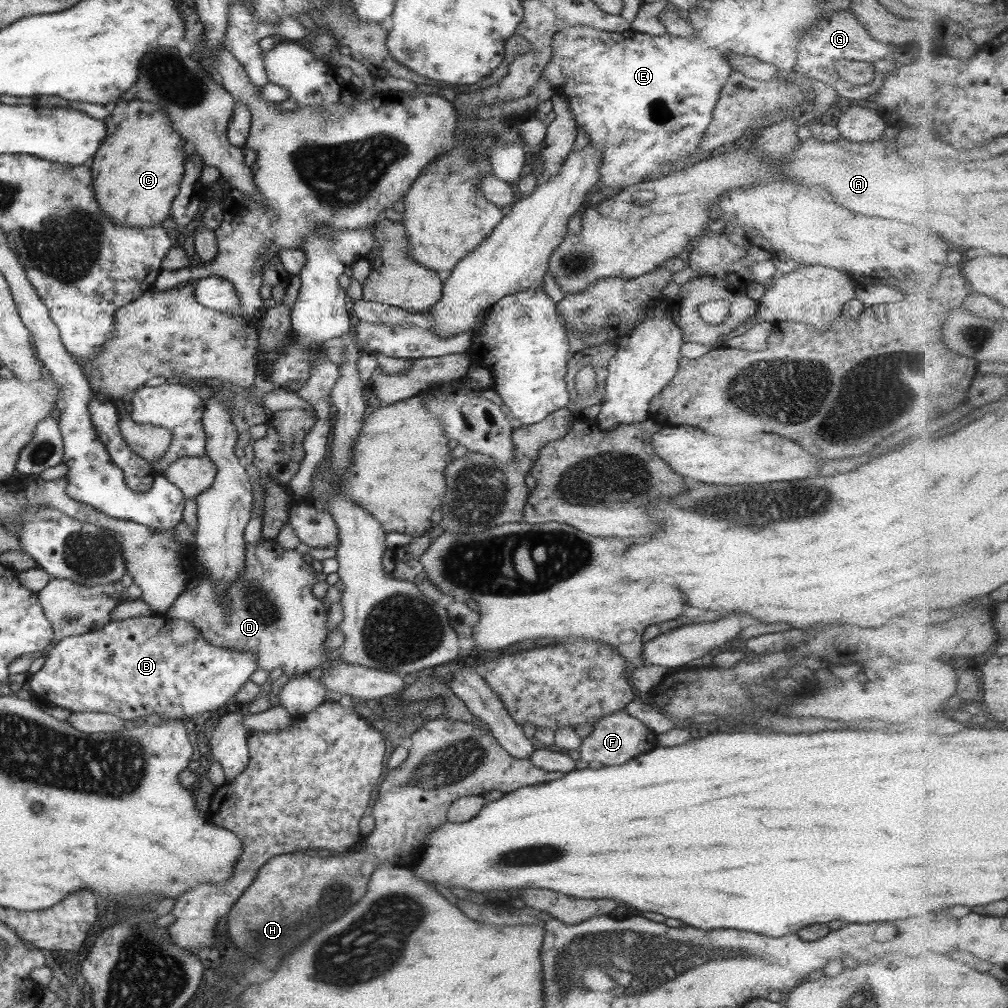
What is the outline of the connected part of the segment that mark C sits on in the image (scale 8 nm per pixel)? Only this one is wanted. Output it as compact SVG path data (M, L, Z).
M134 98L130 101L117 101L113 105L109 115L102 120L107 136L88 163L95 200L101 212L109 216L113 224L119 224L123 228L149 228L169 218L171 203L175 200L175 195L179 191L179 181L183 177L188 147L172 130L167 114L158 108L157 104L141 102Z

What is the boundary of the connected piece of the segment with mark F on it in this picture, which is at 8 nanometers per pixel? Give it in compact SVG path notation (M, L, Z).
M622 709L611 712L611 716L603 716L592 725L591 732L580 739L578 754L580 762L599 762L602 766L619 766L657 746L656 734Z

